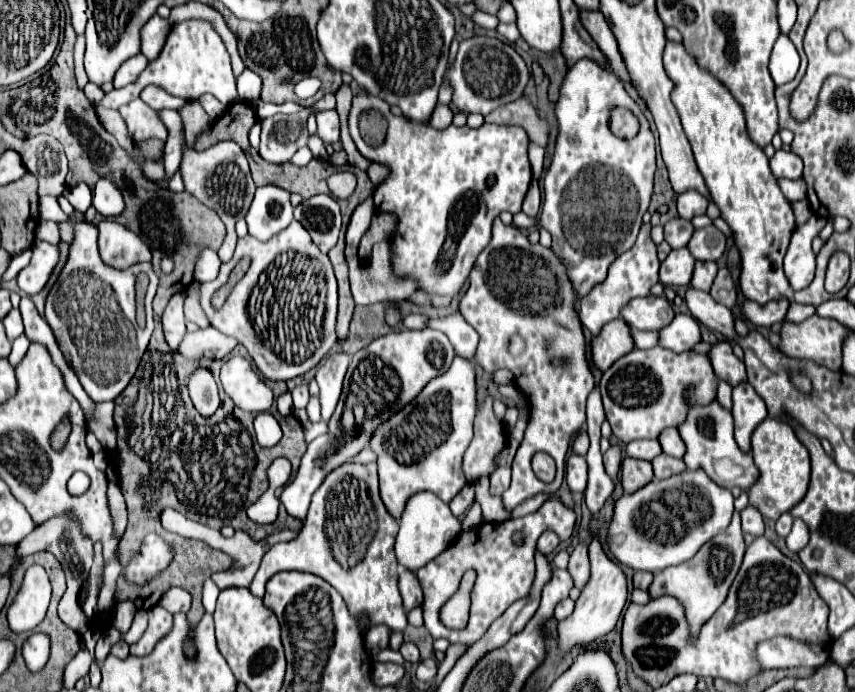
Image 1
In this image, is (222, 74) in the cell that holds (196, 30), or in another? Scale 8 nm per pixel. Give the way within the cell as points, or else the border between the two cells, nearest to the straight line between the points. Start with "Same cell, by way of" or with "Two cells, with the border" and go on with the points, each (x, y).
Same cell, by way of (200, 39)

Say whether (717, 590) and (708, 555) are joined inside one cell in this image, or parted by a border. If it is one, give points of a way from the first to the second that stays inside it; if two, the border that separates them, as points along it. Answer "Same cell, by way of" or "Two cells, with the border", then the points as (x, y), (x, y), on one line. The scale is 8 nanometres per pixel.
Same cell, by way of (706, 580)

